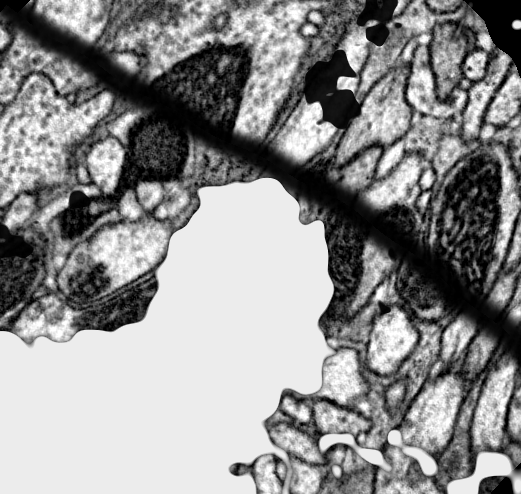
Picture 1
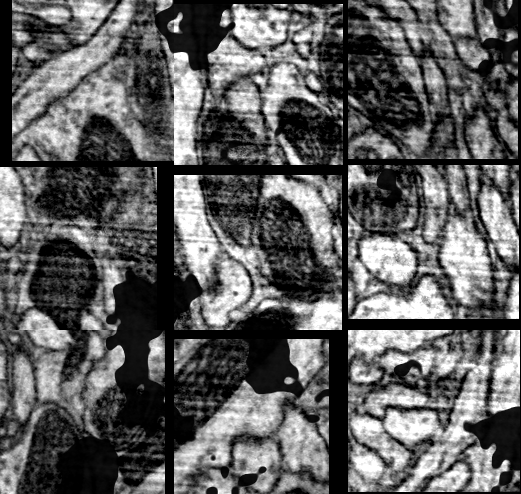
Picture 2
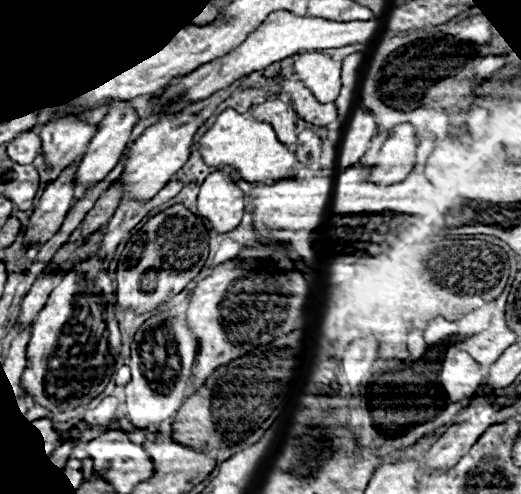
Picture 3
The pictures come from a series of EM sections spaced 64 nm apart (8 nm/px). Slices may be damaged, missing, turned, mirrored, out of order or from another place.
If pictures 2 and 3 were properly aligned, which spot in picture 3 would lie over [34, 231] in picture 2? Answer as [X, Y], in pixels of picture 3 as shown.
[393, 446]

